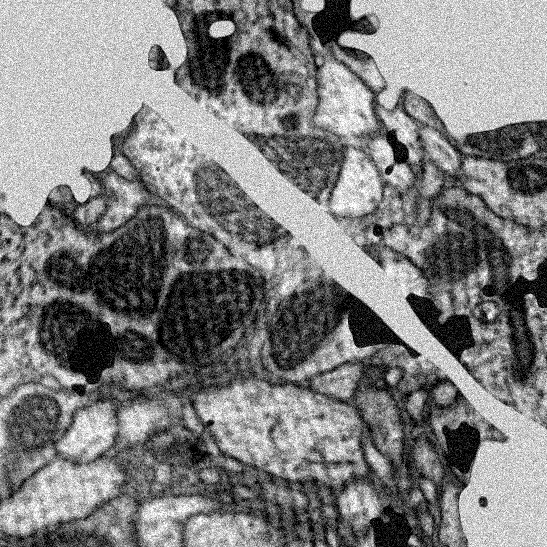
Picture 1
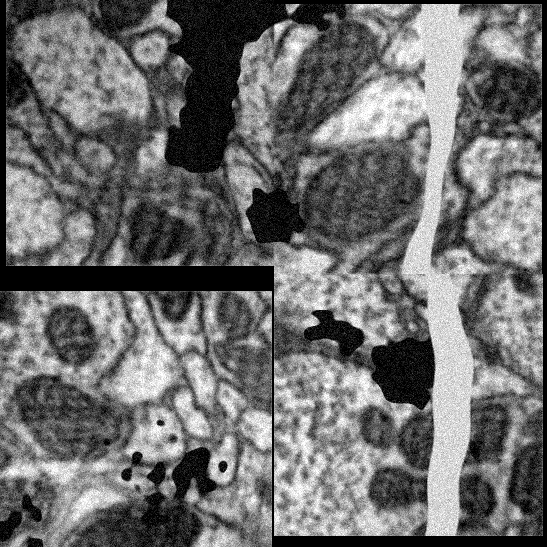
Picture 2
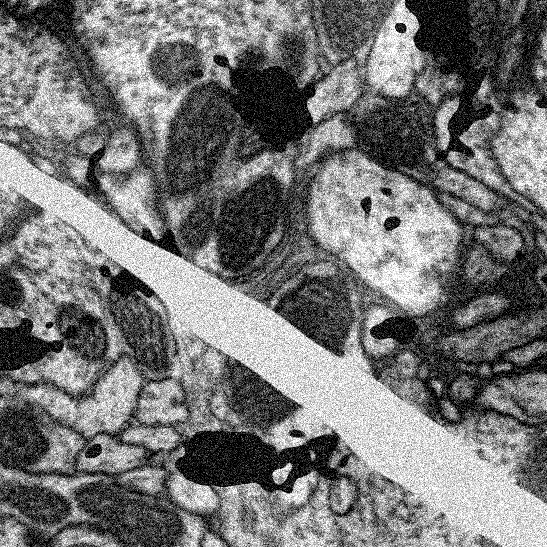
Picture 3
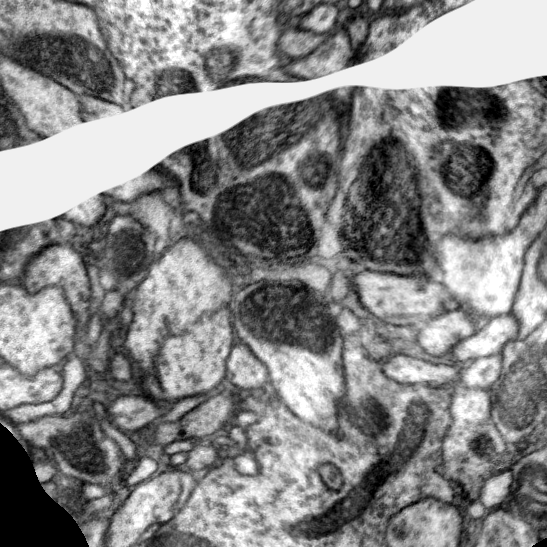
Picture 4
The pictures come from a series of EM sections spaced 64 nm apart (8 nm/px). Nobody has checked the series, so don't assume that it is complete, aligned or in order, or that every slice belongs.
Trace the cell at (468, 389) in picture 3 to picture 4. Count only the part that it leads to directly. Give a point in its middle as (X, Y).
(200, 456)

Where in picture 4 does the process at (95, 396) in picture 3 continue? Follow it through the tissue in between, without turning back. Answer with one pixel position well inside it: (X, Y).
(486, 277)

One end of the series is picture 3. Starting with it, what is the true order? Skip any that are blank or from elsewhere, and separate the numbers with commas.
3, 2, 4, 1

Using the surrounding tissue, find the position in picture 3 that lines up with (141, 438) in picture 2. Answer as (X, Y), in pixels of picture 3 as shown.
(169, 391)

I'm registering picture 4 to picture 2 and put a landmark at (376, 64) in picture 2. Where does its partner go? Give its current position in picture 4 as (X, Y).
(90, 97)

